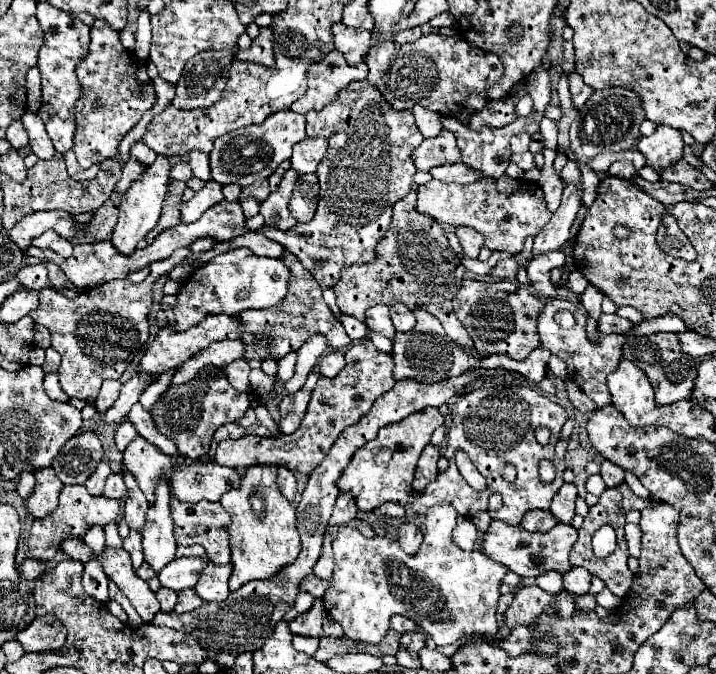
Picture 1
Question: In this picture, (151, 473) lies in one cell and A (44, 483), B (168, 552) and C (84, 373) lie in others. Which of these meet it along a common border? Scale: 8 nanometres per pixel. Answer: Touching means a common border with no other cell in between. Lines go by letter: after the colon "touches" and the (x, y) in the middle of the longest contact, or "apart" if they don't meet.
A: apart
B: touches (155, 489)
C: apart

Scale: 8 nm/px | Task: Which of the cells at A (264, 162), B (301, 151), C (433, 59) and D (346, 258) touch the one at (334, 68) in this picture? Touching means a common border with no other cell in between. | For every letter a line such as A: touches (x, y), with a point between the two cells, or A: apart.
A: touches (296, 111)
B: apart
C: touches (367, 68)
D: touches (335, 95)

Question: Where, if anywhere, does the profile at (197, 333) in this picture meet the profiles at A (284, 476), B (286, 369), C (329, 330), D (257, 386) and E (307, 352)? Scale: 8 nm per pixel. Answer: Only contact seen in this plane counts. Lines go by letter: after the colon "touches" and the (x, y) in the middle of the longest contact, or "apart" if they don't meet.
A: apart
B: apart
C: touches (238, 326)
D: apart
E: apart

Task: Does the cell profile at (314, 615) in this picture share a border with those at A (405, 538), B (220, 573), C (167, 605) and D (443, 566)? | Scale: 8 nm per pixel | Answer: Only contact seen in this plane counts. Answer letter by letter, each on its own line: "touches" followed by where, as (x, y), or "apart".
A: apart
B: apart
C: apart
D: touches (323, 606)

